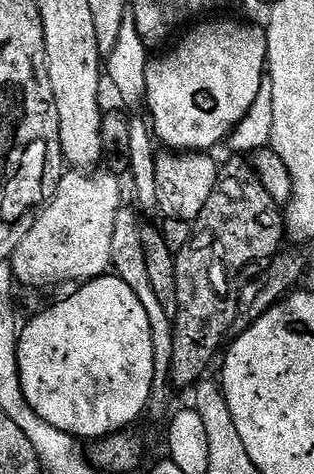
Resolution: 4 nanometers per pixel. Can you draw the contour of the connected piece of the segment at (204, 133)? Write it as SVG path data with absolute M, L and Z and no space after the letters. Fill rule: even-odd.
M235 19L207 22L211 21L196 22L196 27L184 37L180 47L165 52L160 59L152 58L147 64L145 107L151 110L149 123L156 140L175 153L214 152L214 147L226 140L241 117L249 113L253 101L257 101L267 70L267 33L262 26L238 23Z

